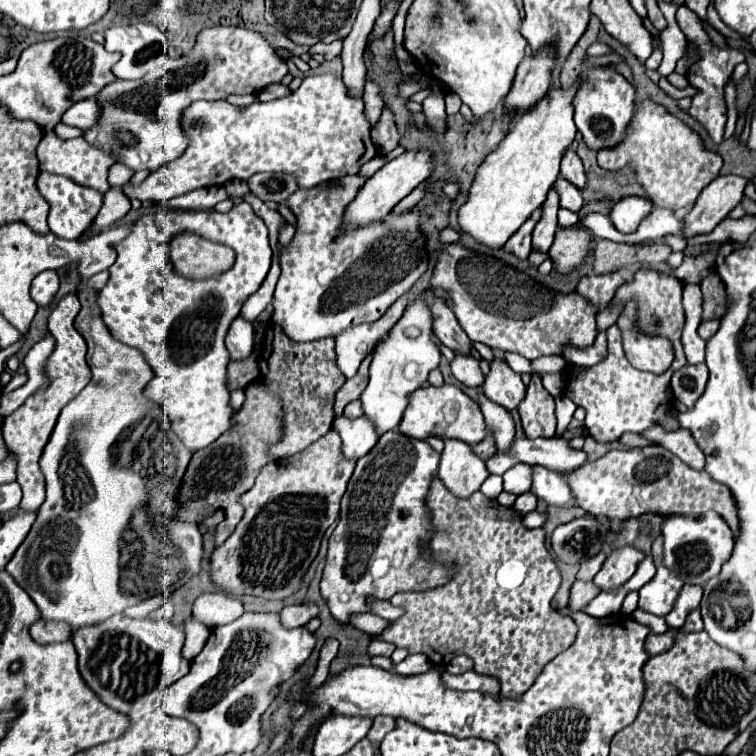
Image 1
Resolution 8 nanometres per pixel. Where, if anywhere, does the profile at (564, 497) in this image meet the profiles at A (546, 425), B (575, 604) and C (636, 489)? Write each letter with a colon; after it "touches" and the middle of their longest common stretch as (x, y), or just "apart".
A: apart
B: apart
C: touches (569, 487)

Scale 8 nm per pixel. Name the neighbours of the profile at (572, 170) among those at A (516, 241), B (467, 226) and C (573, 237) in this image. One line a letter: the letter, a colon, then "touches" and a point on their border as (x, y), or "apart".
A: apart
B: touches (560, 161)
C: apart

